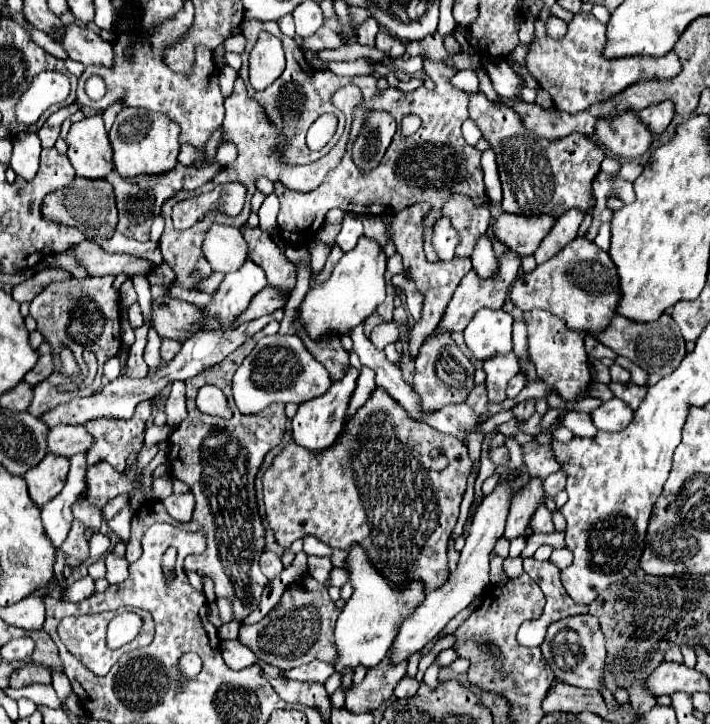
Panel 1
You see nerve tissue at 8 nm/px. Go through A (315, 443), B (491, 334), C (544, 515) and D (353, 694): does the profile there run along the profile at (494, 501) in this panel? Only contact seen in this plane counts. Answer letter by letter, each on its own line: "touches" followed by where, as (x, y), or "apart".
A: apart
B: apart
C: apart
D: touches (397, 663)

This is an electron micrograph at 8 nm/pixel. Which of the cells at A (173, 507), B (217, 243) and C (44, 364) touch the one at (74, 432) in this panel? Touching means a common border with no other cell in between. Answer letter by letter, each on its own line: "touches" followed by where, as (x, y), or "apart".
A: apart
B: apart
C: apart

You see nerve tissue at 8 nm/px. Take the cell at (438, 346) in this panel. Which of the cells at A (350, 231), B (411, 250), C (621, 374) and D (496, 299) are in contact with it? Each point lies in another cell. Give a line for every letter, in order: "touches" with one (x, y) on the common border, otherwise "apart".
A: apart
B: touches (423, 341)
C: apart
D: touches (444, 330)

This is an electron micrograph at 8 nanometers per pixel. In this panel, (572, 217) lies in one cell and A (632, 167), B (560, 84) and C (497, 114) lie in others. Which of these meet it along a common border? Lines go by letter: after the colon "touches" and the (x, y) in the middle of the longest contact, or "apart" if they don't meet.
A: apart
B: apart
C: touches (572, 208)

